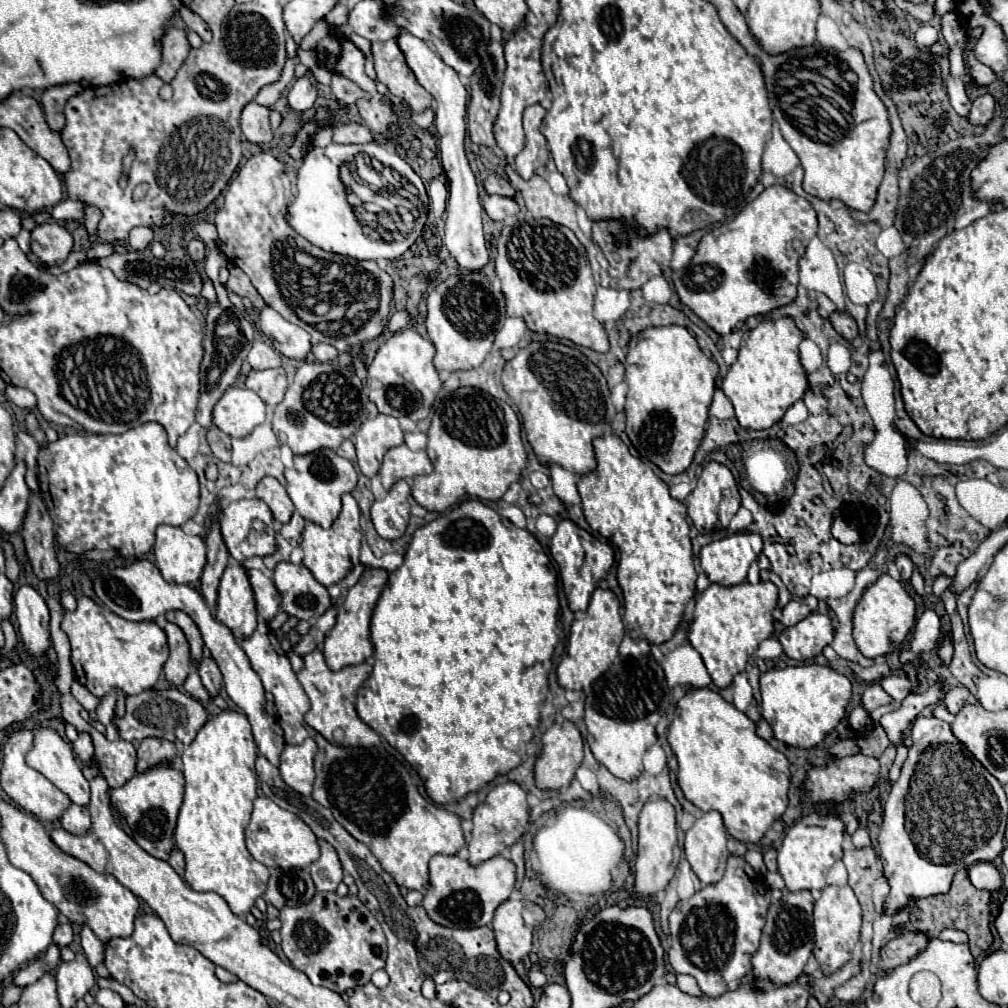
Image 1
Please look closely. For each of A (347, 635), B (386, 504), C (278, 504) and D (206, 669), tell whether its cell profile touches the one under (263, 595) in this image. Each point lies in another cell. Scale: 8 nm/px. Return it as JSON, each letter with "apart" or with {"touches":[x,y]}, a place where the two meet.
{"A":"apart","B":"apart","C":"apart","D":"apart"}

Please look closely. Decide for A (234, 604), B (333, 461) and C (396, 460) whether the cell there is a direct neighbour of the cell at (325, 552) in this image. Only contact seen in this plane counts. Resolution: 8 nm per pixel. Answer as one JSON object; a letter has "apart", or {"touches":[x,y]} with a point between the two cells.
{"A":"apart","B":{"touches":[337,515]},"C":"apart"}

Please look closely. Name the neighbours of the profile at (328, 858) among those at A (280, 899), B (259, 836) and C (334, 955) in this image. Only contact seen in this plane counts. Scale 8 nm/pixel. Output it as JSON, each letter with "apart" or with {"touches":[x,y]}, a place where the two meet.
{"A":{"touches":[312,880]},"B":{"touches":[319,853]},"C":{"touches":[326,891]}}

